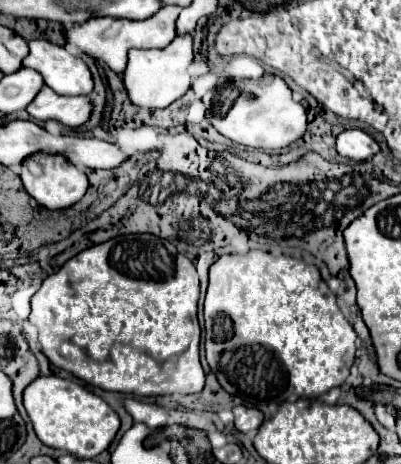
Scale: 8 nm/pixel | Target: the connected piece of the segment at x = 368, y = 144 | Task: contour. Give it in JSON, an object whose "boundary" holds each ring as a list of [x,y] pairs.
{"boundary":[[[344,130],[336,140],[336,150],[340,156],[362,162],[372,158],[380,146],[362,130]]]}

